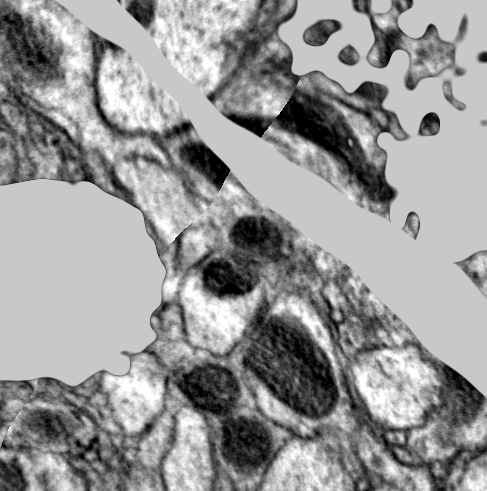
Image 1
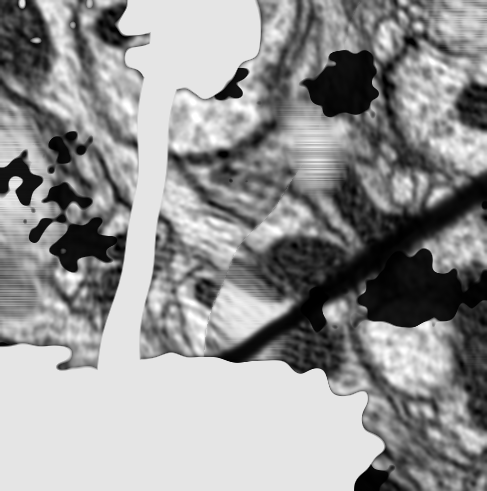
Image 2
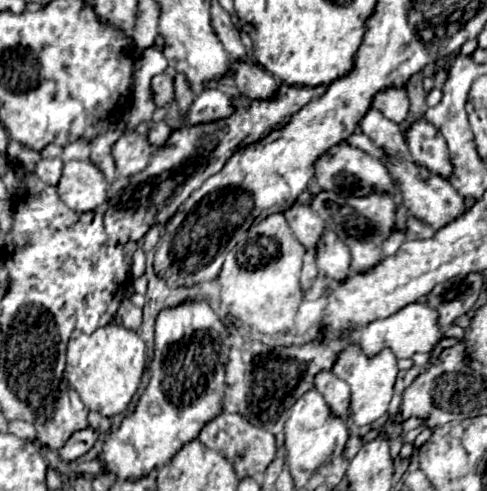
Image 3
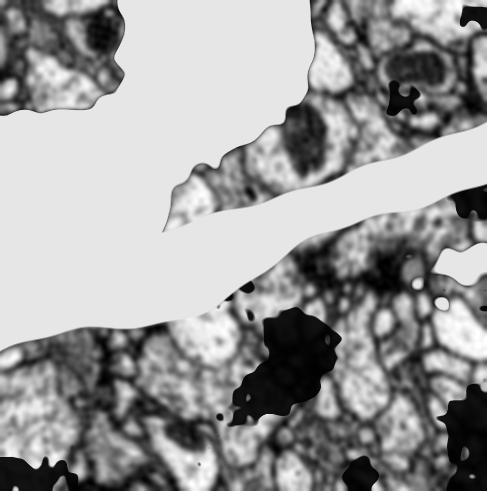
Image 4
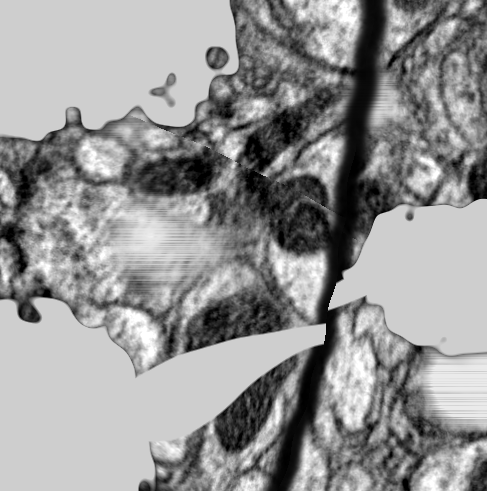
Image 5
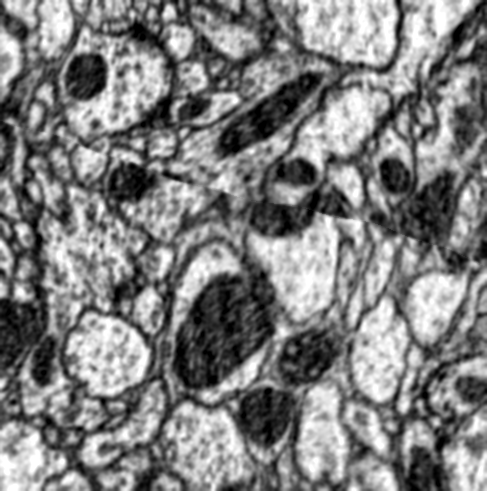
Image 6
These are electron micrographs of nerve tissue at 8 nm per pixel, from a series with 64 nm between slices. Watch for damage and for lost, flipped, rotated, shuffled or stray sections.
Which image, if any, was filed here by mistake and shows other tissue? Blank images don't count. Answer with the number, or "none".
4

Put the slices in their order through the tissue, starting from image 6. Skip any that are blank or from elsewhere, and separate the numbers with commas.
6, 1, 5, 2, 3

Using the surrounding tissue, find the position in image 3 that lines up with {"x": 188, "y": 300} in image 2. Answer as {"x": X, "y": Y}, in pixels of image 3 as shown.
{"x": 290, "y": 261}

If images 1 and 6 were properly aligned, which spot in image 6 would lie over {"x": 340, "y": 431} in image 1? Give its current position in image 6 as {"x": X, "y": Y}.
{"x": 176, "y": 402}

